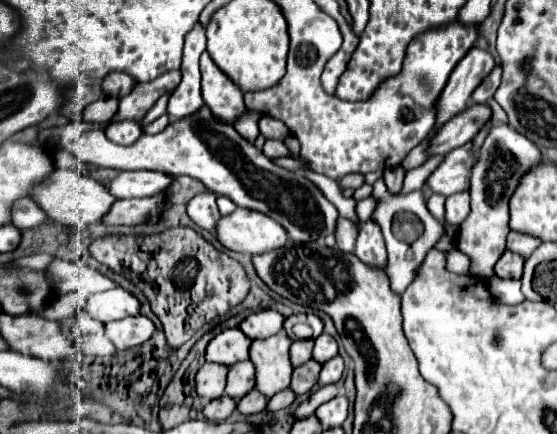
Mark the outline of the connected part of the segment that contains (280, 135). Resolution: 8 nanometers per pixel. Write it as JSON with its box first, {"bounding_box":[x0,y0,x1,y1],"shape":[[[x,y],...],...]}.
{"bounding_box":[260,116,290,140],"shape":[[[264,116],[262,120],[260,120],[260,132],[266,136],[266,138],[276,138],[276,140],[284,140],[286,136],[290,136],[290,132],[288,132],[288,126],[284,124],[284,122],[280,122],[280,120],[276,120],[276,118],[268,118],[268,116]]]}

